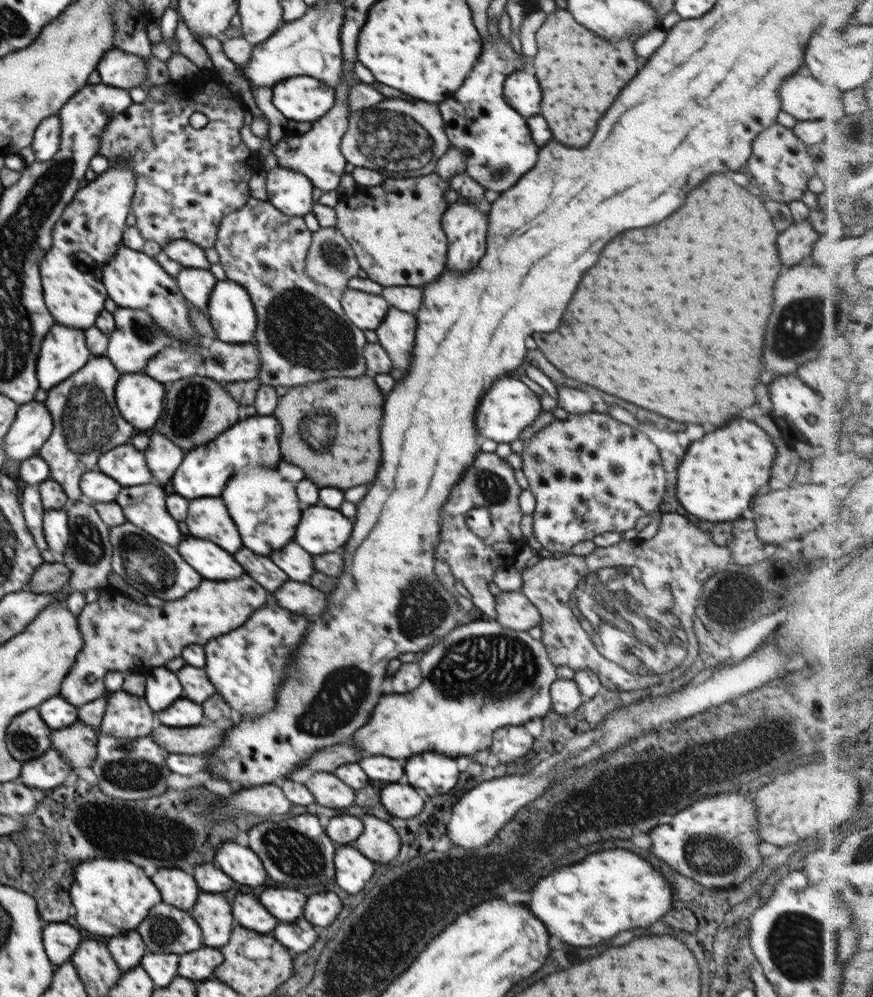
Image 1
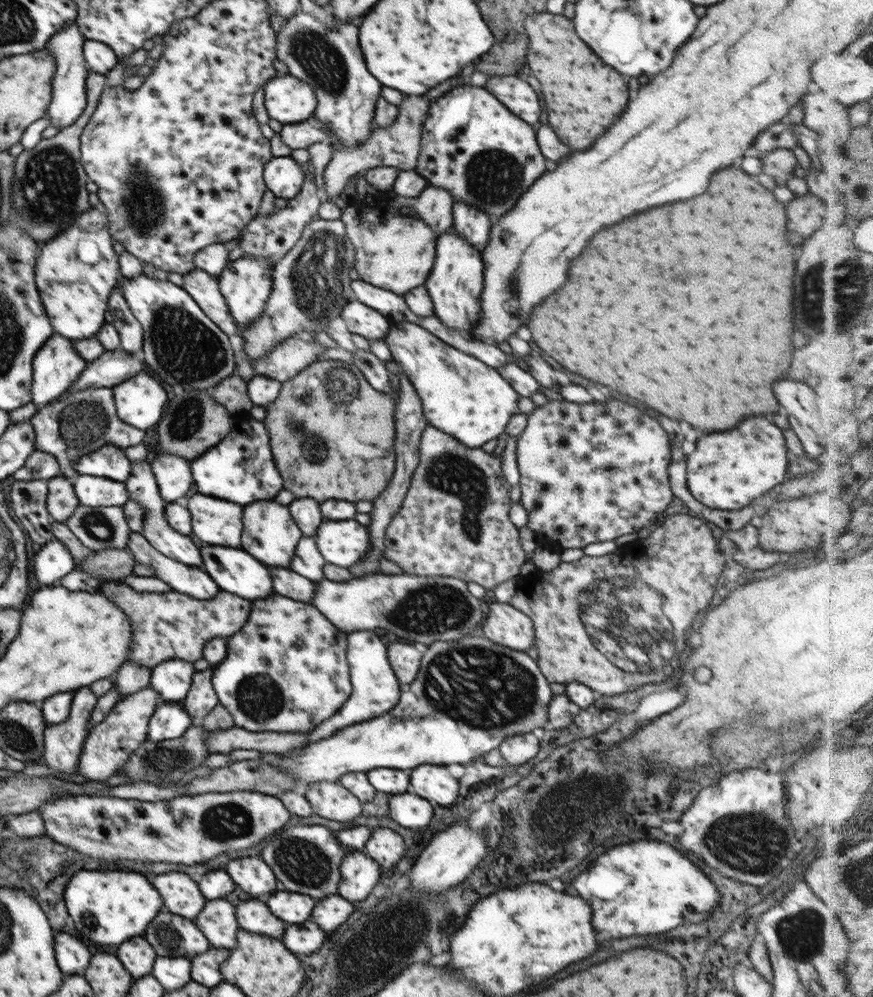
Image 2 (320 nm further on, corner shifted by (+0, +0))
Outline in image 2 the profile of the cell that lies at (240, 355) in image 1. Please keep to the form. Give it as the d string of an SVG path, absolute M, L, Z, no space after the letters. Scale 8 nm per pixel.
M292 336L276 344L264 359L252 362L252 367L255 374L283 383L316 362L324 350L316 341Z

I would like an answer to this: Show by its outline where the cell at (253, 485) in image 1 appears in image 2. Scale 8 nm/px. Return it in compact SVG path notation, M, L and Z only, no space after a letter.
M254 502L244 508L244 534L242 550L252 554L266 566L278 566L288 569L295 553L298 541L303 537L302 531L292 518L289 507L278 502Z

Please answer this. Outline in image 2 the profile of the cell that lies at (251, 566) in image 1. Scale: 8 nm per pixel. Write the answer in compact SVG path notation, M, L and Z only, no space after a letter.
M270 568L270 574L274 583L274 590L286 598L296 599L298 602L312 604L313 596L317 589L317 583L292 569Z

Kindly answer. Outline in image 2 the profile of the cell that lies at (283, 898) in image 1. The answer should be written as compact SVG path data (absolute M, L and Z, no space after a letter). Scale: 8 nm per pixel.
M276 892L268 898L268 908L274 916L288 924L300 924L310 918L316 900L310 900L306 894L292 894L292 892Z

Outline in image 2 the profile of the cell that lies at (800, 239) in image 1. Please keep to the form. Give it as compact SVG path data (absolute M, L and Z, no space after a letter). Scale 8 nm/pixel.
M808 192L801 197L794 197L788 204L788 238L792 244L802 244L816 228L820 229L827 220L826 204L816 195Z

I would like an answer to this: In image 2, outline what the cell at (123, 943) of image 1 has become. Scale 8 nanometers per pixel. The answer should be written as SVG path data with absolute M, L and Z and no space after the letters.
M136 936L128 942L124 942L118 950L116 956L120 959L123 967L133 976L134 980L150 975L156 960L154 948L142 938Z

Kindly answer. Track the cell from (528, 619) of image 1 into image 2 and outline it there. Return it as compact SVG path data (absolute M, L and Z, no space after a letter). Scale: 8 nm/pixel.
M491 602L490 611L480 625L482 636L496 644L526 652L535 643L532 619L509 602Z

